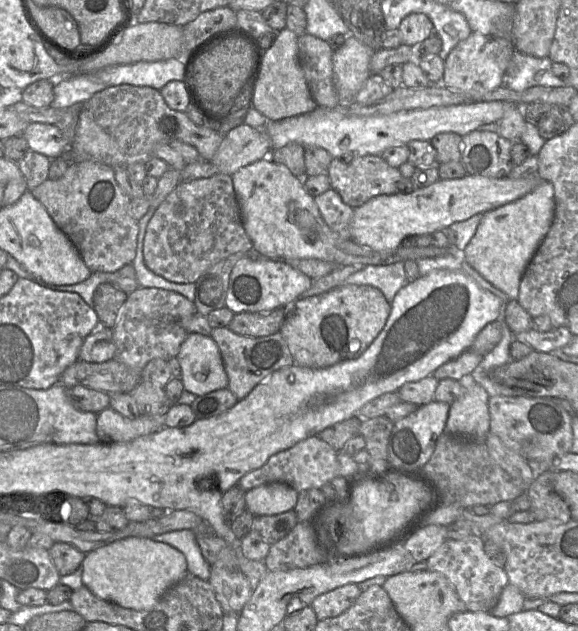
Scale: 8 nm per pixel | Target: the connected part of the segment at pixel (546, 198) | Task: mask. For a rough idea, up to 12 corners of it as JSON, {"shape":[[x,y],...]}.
{"shape":[[554,186],[483,213],[465,260],[518,300],[555,215]]}

